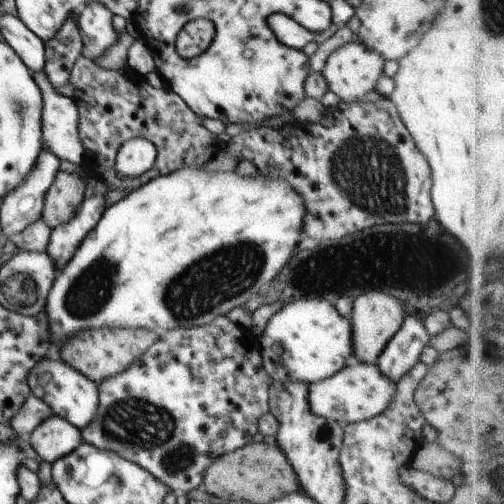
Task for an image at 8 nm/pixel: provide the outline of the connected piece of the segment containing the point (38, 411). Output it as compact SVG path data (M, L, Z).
M30 394L20 410L13 413L10 420L11 427L17 434L28 436L41 422L53 414L46 402Z

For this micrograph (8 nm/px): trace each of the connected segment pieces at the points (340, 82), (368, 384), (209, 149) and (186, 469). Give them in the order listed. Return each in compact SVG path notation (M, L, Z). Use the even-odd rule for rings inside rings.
M349 40L328 56L321 73L324 75L329 90L332 90L340 100L350 104L362 101L368 92L375 90L376 82L380 80L384 70L384 61L381 54L370 50L364 42Z
M351 361L342 370L328 378L309 384L308 404L310 410L331 421L336 421L341 427L345 424L362 422L384 413L394 400L397 384L388 380L376 364L364 364Z
M80 55L72 67L69 81L74 86L72 99L79 110L79 137L85 148L83 166L90 177L103 181L109 190L134 192L153 178L176 170L204 168L223 149L220 138L204 127L202 118L194 114L178 94L165 86L154 88L144 75L128 66L106 70ZM135 138L145 138L154 144L156 162L138 178L120 178L115 163L118 149Z
M220 315L207 325L192 328L174 328L160 333L158 340L142 354L140 360L133 362L132 366L129 366L124 372L97 384L99 390L98 410L96 418L88 426L84 426L81 429L83 442L90 443L96 448L119 454L122 458L134 462L134 464L138 464L138 466L150 472L154 478L157 478L164 486L167 486L170 491L181 490L186 494L202 484L203 473L214 462L216 457L234 452L245 444L252 442L254 434L259 432L260 418L269 412L269 390L272 384L274 384L274 381L264 370L261 346L257 337L248 332L245 327L232 322L227 315Z

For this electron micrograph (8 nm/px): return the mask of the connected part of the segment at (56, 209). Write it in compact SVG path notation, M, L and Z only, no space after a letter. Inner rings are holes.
M58 171L54 184L50 186L44 199L44 206L42 211L42 218L44 222L56 228L62 226L78 212L78 207L84 202L84 192L86 192L86 183L78 174L70 174L68 172Z

